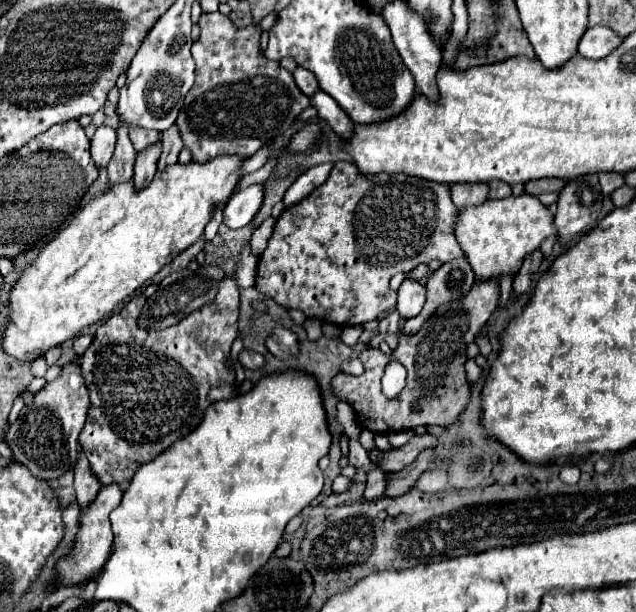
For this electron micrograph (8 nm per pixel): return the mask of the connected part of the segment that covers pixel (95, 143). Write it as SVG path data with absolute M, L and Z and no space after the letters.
M101 125L91 139L91 159L93 159L93 163L99 169L105 167L113 157L113 149L115 149L115 129Z

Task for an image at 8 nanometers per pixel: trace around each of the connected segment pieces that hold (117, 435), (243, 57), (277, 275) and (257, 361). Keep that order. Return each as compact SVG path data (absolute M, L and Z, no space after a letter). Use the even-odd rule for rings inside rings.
M225 277L221 283L219 283L219 291L217 291L217 297L211 305L203 305L203 309L197 309L195 313L189 313L183 321L179 321L177 325L171 325L167 329L161 329L161 331L145 331L145 329L139 329L137 327L137 317L139 317L139 311L145 303L145 297L143 295L137 295L133 297L123 309L121 313L109 317L95 333L95 341L89 345L89 349L85 351L85 355L81 357L81 371L83 371L83 377L85 377L85 383L87 383L87 389L89 389L89 395L91 395L91 409L87 413L87 421L85 421L85 427L79 435L79 443L81 447L85 449L87 457L89 457L89 463L91 463L91 469L93 473L99 477L99 481L103 485L107 483L119 483L123 491L127 491L129 487L129 481L131 477L135 475L135 471L145 463L145 461L151 461L155 459L159 453L163 453L165 449L169 449L175 441L187 437L201 421L203 421L203 415L205 415L205 409L215 403L215 401L227 401L227 399L235 399L235 395L239 395L239 387L235 385L235 375L231 371L225 369L225 359L231 355L231 345L233 341L237 339L237 315L239 315L239 291L237 291L237 285L231 277Z
M217 11L211 15L203 13L199 27L201 37L191 47L191 55L197 65L195 85L187 93L175 125L179 127L183 145L191 151L195 163L209 161L223 153L249 159L267 141L281 139L291 129L291 123L299 113L311 105L311 99L299 91L287 69L265 59L259 45L259 25L235 27L227 15Z
M337 161L331 175L329 175L329 179L323 185L313 189L303 201L287 207L281 213L281 217L277 219L273 235L269 239L269 245L267 245L265 253L259 257L259 263L257 263L257 283L255 283L255 287L263 295L271 297L275 303L283 305L285 309L299 309L311 319L323 319L323 321L339 325L339 327L363 325L367 321L377 319L381 313L387 313L387 311L395 309L395 293L389 287L389 281L391 281L391 277L395 273L407 273L407 271L415 269L417 265L429 263L433 259L439 259L441 263L447 263L447 261L453 261L453 259L459 259L459 257L465 255L459 241L457 241L457 237L455 237L457 215L459 215L459 209L453 205L451 191L449 191L447 185L435 185L433 181L423 181L419 177L407 177L403 173L397 173L397 175L389 175L389 173L367 175L367 173L361 173L353 161Z
M241 351L239 353L239 363L243 365L243 367L247 367L247 369L261 369L263 365L265 365L265 357L263 355L259 355L259 353L255 353L255 351Z

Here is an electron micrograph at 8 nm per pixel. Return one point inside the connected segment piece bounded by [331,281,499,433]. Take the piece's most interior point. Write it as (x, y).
(435, 357)

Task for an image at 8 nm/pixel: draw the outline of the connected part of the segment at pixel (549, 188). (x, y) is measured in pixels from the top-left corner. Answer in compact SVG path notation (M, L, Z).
M539 179L539 181L529 181L529 185L525 183L525 191L539 197L541 193L559 193L567 183L559 181L559 179Z

